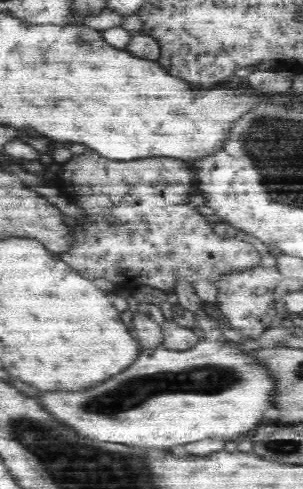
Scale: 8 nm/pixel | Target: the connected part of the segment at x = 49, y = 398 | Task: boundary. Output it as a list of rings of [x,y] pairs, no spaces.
[[[176,276],[172,291],[178,297],[178,304],[196,315],[204,332],[204,337],[195,348],[186,351],[170,351],[161,345],[141,348],[136,360],[128,368],[106,378],[100,384],[80,390],[36,390],[34,398],[40,402],[42,410],[82,438],[146,448],[168,448],[174,444],[186,444],[214,436],[230,440],[254,426],[256,420],[266,422],[266,418],[260,418],[260,414],[270,414],[266,408],[271,404],[271,380],[247,356],[242,356],[239,349],[225,344],[227,340],[218,329],[217,317],[208,312],[189,282],[182,276]]]

